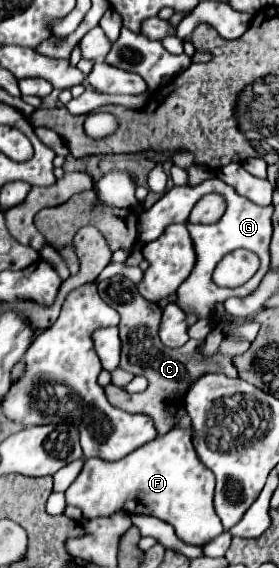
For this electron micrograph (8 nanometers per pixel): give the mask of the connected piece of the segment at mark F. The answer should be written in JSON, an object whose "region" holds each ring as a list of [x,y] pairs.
{"region":[[[172,428],[170,432],[146,442],[142,448],[136,448],[128,456],[116,462],[102,462],[98,458],[88,458],[80,476],[66,490],[66,504],[82,510],[86,518],[110,516],[116,510],[126,510],[128,514],[150,514],[174,526],[176,534],[192,546],[202,546],[214,536],[222,534],[222,522],[212,506],[214,496],[214,474],[198,460],[192,446],[192,430],[190,428]]]}

